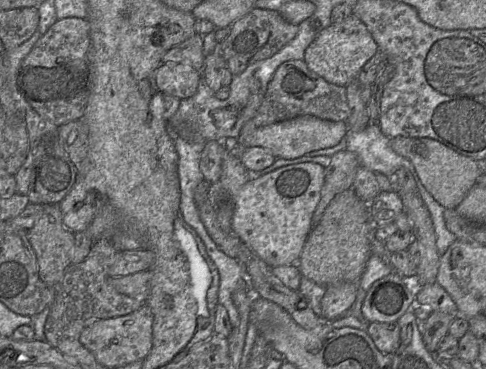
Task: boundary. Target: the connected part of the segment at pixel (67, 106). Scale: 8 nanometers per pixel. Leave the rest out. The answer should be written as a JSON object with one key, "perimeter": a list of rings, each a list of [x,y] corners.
{"perimeter":[[[64,18],[57,20],[39,38],[20,65],[17,77],[19,91],[32,109],[58,127],[82,119],[84,115],[92,88],[89,48],[88,19]]]}

